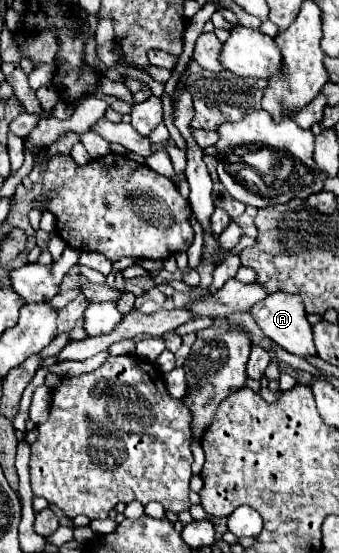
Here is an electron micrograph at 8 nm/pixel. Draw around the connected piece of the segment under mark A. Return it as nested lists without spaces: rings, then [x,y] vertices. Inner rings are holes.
[[[274,292],[268,294],[262,302],[258,302],[256,306],[250,308],[250,316],[256,320],[256,324],[260,326],[260,330],[278,346],[282,346],[286,352],[296,354],[296,356],[308,356],[308,354],[316,354],[314,350],[314,340],[312,340],[312,326],[306,320],[306,312],[302,306],[300,296],[292,296],[286,292]]]

